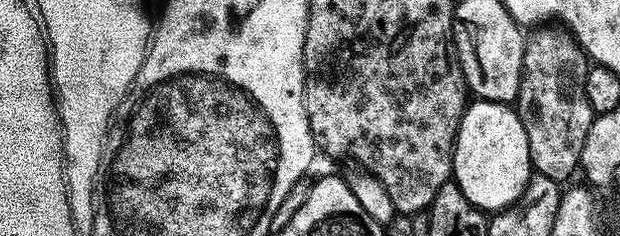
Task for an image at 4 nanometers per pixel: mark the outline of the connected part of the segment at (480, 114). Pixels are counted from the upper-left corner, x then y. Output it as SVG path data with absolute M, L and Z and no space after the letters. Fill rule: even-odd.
M473 101L464 111L460 126L456 129L456 144L452 148L452 178L466 196L466 200L485 212L506 210L515 206L523 196L533 175L526 128L522 128L522 120L515 109L502 102Z

